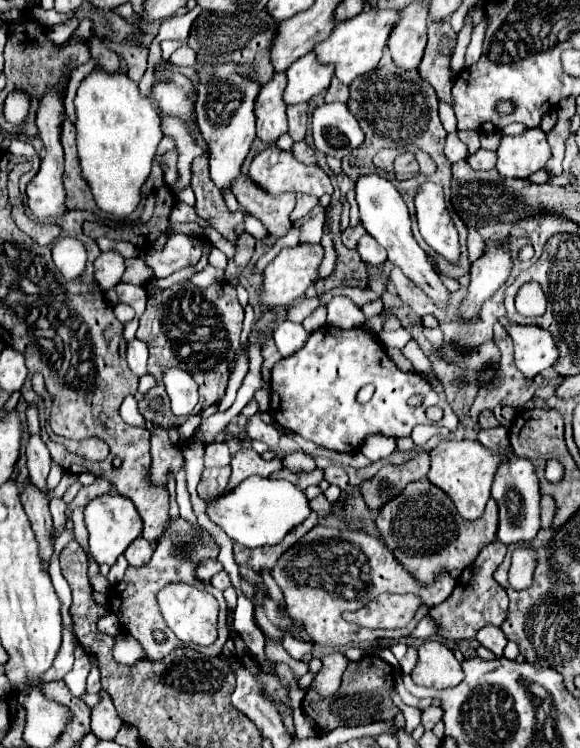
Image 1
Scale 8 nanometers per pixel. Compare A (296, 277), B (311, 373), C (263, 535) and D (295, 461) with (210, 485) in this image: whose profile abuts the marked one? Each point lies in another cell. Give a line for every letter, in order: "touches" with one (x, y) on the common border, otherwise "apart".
A: apart
B: apart
C: touches (216, 495)
D: apart

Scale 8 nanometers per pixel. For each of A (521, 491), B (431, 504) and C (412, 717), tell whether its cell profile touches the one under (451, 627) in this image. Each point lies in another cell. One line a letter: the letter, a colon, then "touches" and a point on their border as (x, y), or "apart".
A: touches (502, 542)
B: touches (479, 554)
C: apart

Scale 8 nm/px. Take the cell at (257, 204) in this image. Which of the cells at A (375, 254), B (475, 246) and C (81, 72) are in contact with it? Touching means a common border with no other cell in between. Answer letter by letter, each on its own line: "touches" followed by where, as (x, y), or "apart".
A: apart
B: apart
C: apart

